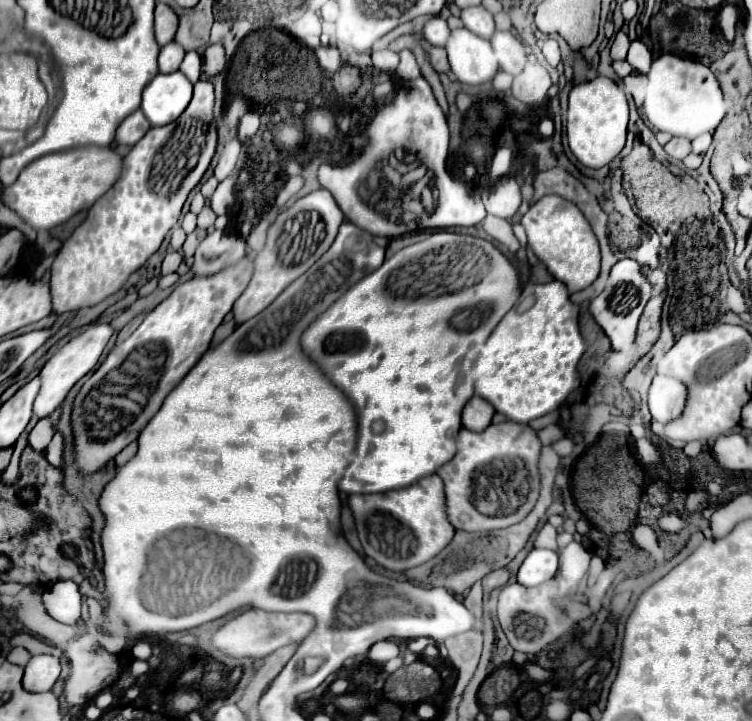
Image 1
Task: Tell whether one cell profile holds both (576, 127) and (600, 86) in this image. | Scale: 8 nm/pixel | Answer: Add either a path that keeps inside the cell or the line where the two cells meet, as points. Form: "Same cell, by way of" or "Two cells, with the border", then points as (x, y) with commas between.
Same cell, by way of (592, 118)

